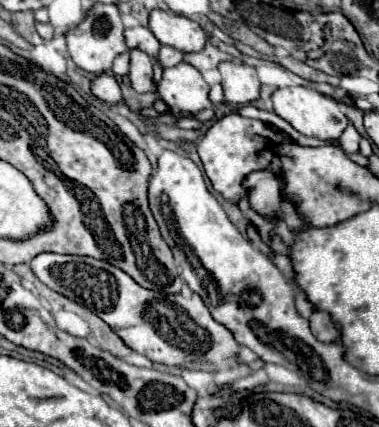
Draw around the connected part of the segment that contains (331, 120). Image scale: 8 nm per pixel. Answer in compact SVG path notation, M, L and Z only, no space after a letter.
M304 86L280 88L272 94L272 102L274 102L274 112L280 118L284 118L292 128L296 128L304 136L312 136L318 140L338 140L340 134L350 124L348 118L340 112L340 106L336 100L326 98L324 94L312 88L304 88Z

